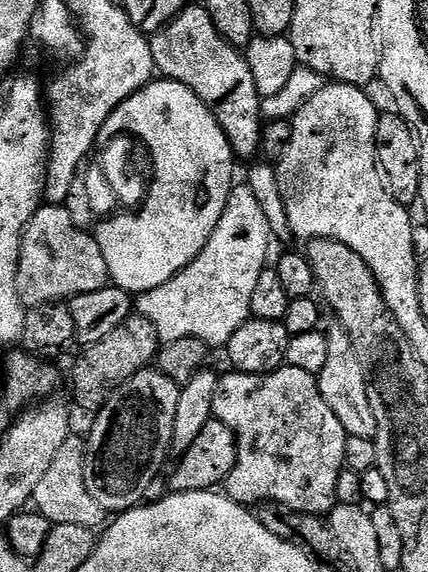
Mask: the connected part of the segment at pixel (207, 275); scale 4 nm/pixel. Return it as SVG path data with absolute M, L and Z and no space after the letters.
M247 185L234 186L227 197L227 205L223 209L223 217L219 217L219 225L211 233L207 245L196 257L186 265L171 281L159 285L159 289L144 291L135 299L136 314L147 317L151 325L155 325L155 333L161 343L183 341L183 337L195 337L203 341L206 347L216 349L224 348L231 341L235 329L242 327L250 319L251 297L259 280L259 275L267 268L265 258L269 255L271 236L267 225L267 216L255 193Z

